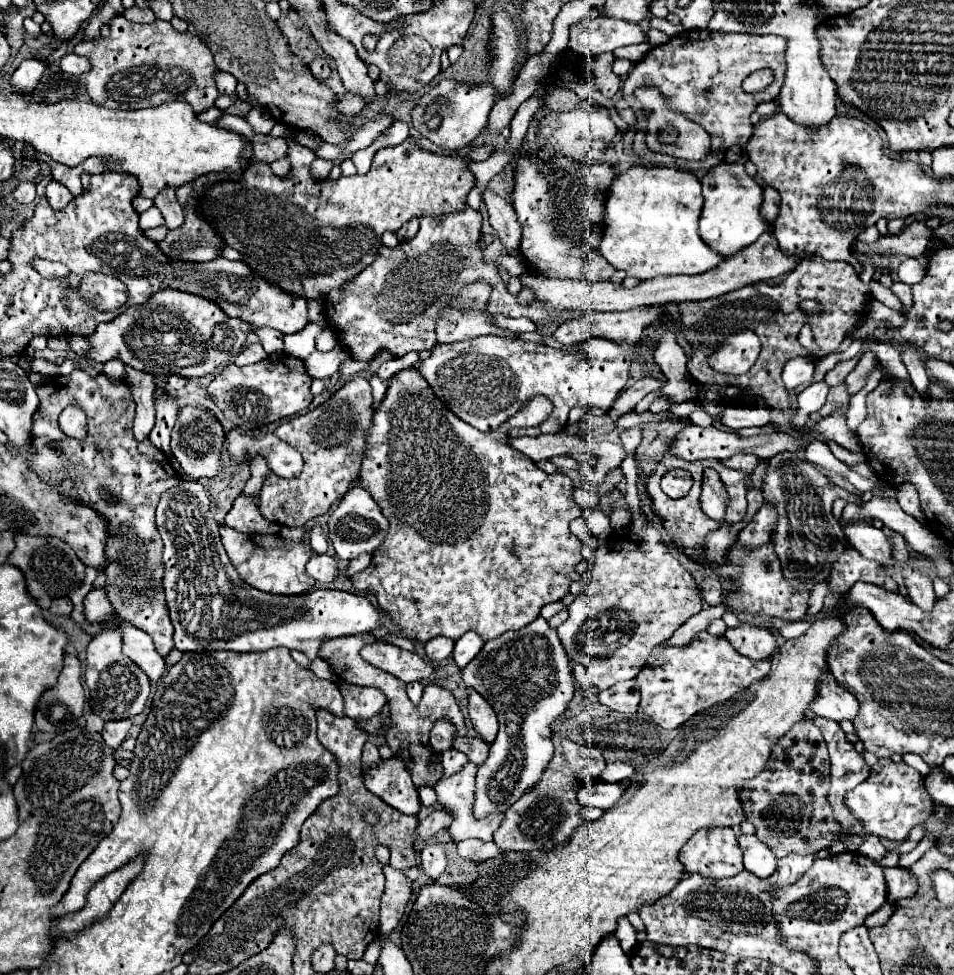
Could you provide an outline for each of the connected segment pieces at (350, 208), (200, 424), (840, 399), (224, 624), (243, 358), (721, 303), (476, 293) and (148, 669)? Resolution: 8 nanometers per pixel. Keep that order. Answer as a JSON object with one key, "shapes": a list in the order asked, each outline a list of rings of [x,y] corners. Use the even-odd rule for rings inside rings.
{"shapes":[[[[292,129],[285,138],[291,163],[290,177],[278,179],[266,163],[250,163],[240,181],[216,181],[206,185],[204,197],[198,201],[198,211],[204,213],[202,217],[212,223],[214,231],[228,247],[234,247],[242,253],[242,261],[252,269],[252,273],[294,297],[324,301],[324,297],[334,287],[350,283],[350,279],[374,263],[378,249],[382,247],[380,239],[386,231],[396,233],[414,215],[422,217],[458,211],[466,205],[466,195],[474,187],[474,175],[468,169],[470,159],[460,155],[432,153],[420,149],[410,139],[396,147],[384,147],[376,151],[372,167],[364,175],[342,175],[338,181],[318,181],[310,173],[310,165],[316,159],[316,153],[304,145],[298,145]]],[[[184,407],[178,413],[176,427],[172,431],[172,455],[180,463],[186,475],[192,479],[200,477],[216,477],[222,471],[222,451],[224,451],[224,429],[216,417],[212,417],[206,411],[200,411],[196,407]]],[[[840,383],[840,385],[836,385],[836,387],[832,387],[832,389],[830,389],[828,399],[826,399],[824,407],[822,407],[818,413],[820,413],[822,417],[826,417],[826,415],[830,415],[830,411],[834,413],[834,409],[838,409],[838,407],[840,407],[840,403],[846,403],[846,401],[848,401],[846,383]]],[[[184,477],[178,479],[170,491],[162,493],[156,509],[158,531],[164,541],[164,591],[174,625],[174,643],[180,651],[266,651],[272,647],[288,647],[302,651],[308,659],[318,659],[318,647],[326,639],[358,635],[374,631],[382,625],[384,613],[374,607],[366,597],[338,591],[338,589],[316,589],[302,595],[274,595],[262,593],[244,583],[230,563],[218,533],[218,523],[210,513],[210,491]]],[[[252,343],[252,345],[248,345],[248,347],[244,347],[240,353],[238,353],[238,357],[236,357],[236,365],[250,365],[250,363],[258,363],[258,361],[262,361],[262,359],[266,359],[268,355],[266,355],[266,351],[264,351],[264,347],[260,345],[260,343]]],[[[822,257],[804,259],[802,265],[798,265],[792,273],[766,281],[766,283],[752,283],[750,287],[742,287],[738,291],[730,291],[726,295],[706,299],[706,301],[690,301],[690,303],[678,303],[680,319],[678,323],[668,317],[668,305],[662,305],[664,317],[650,323],[646,327],[646,345],[656,349],[660,337],[664,333],[672,335],[684,335],[694,355],[712,355],[714,343],[726,339],[726,335],[732,335],[734,331],[750,329],[760,337],[762,351],[758,357],[756,367],[750,373],[780,373],[784,363],[794,357],[824,357],[828,353],[834,353],[842,339],[860,323],[862,315],[866,313],[866,301],[868,301],[868,287],[860,281],[856,271],[846,261],[824,261]],[[802,299],[816,299],[824,307],[818,317],[812,317],[812,333],[814,341],[818,345],[818,351],[812,355],[798,343],[798,333],[802,325],[808,321],[800,309],[798,303]]],[[[477,281],[461,289],[452,301],[444,305],[444,311],[436,323],[438,343],[462,341],[476,335],[512,335],[506,329],[492,325],[492,316],[486,311],[491,287]]],[[[122,621],[122,625],[120,625],[120,633],[124,639],[122,651],[148,675],[148,679],[152,683],[160,681],[162,675],[166,673],[166,663],[164,663],[162,655],[158,655],[158,651],[154,649],[150,635],[146,635],[142,629],[138,629],[126,621]]]]}

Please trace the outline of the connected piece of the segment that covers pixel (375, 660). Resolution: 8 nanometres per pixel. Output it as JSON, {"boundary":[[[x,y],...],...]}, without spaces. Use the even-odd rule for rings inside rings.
{"boundary":[[[384,641],[366,645],[362,649],[362,657],[368,663],[396,675],[404,683],[406,683],[406,679],[414,679],[414,681],[436,679],[436,667],[432,667],[430,661],[418,657],[416,653],[410,653],[410,651],[404,651],[390,643],[384,643]]]}

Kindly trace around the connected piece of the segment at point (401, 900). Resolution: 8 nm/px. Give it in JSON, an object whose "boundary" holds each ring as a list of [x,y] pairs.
{"boundary":[[[384,865],[382,869],[386,875],[386,889],[380,905],[380,933],[390,935],[402,919],[404,909],[410,901],[412,881],[402,871],[392,869],[390,865]]]}

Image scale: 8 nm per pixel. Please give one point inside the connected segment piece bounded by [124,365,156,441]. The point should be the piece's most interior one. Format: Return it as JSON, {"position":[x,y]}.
{"position":[140,384]}

